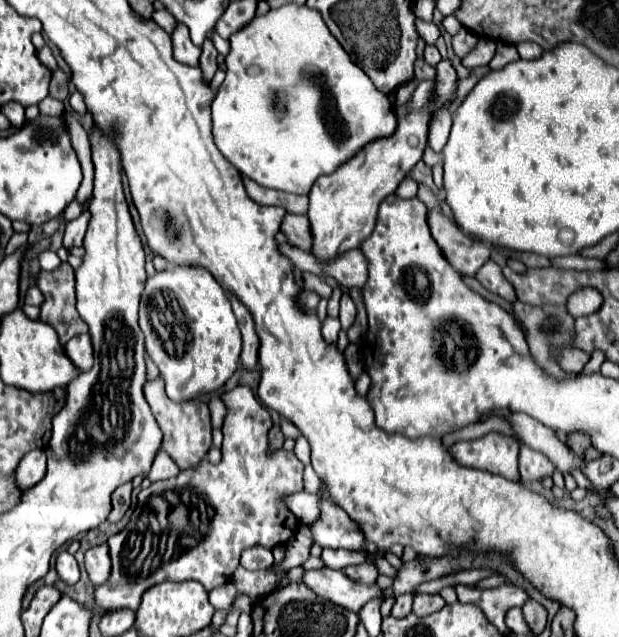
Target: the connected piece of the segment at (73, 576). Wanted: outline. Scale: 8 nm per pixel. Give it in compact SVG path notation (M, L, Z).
M59 552L57 556L57 574L61 576L63 582L67 582L69 586L73 586L77 580L79 580L79 566L77 566L77 560L67 552Z

